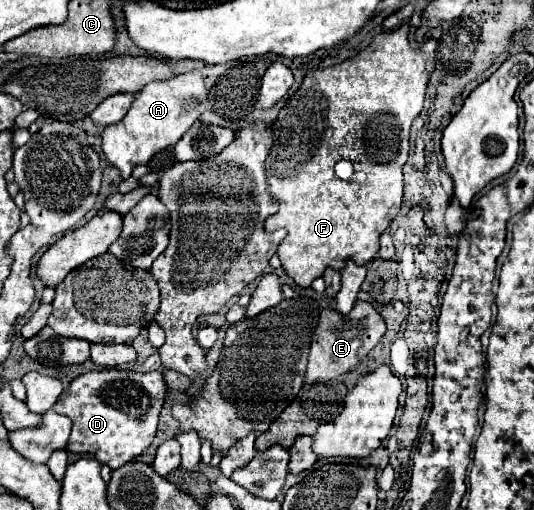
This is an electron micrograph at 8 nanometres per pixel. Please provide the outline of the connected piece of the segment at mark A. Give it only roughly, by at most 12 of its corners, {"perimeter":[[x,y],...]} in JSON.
{"perimeter":[[198,71],[146,85],[102,131],[122,179],[206,109]]}

